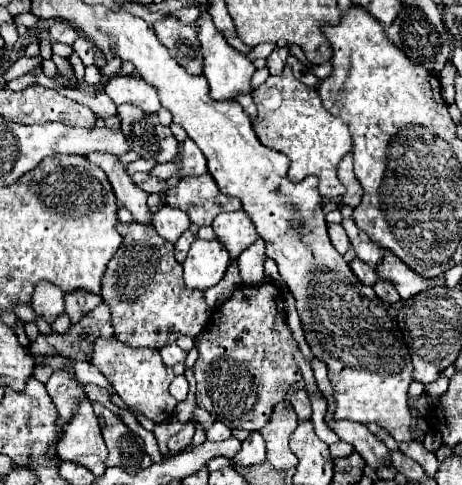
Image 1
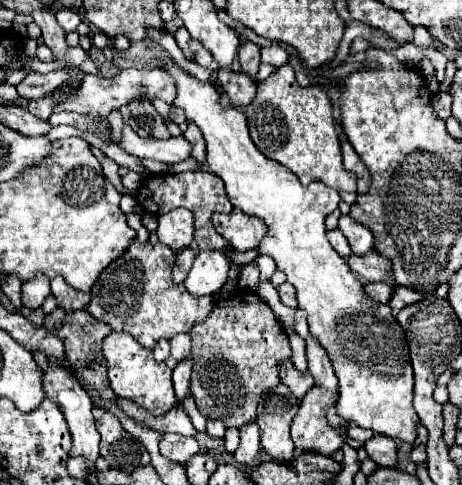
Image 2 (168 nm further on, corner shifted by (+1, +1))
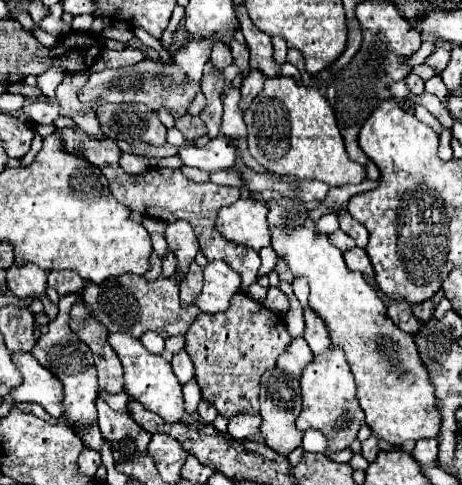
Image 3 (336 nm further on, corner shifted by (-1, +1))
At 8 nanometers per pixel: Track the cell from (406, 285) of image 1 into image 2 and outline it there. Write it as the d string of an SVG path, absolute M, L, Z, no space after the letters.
M377 251L367 253L363 257L351 255L349 257L349 267L355 273L359 273L365 281L389 281L391 285L395 285L391 263L387 261L387 257L381 257Z

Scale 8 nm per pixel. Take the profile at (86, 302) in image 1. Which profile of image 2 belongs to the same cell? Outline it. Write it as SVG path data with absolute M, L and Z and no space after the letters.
M55 277L51 281L51 293L55 295L57 303L61 309L65 311L79 311L79 309L85 309L87 303L91 301L91 295L89 293L83 293L83 291L77 291L73 289L71 285L67 285L61 277Z

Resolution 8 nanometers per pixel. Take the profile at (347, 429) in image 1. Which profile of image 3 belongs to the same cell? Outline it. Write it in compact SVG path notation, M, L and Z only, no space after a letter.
M305 307L303 315L305 315L305 333L303 333L303 337L309 343L313 355L325 353L331 345L331 341L327 337L327 327L323 325L323 321L319 321L319 317L315 317L315 311L311 307Z

